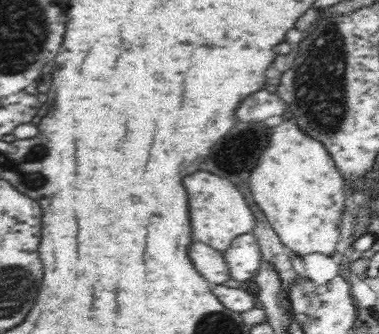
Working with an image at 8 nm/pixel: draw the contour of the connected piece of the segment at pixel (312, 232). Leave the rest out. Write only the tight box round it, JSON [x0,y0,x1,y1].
[248,121,344,255]

